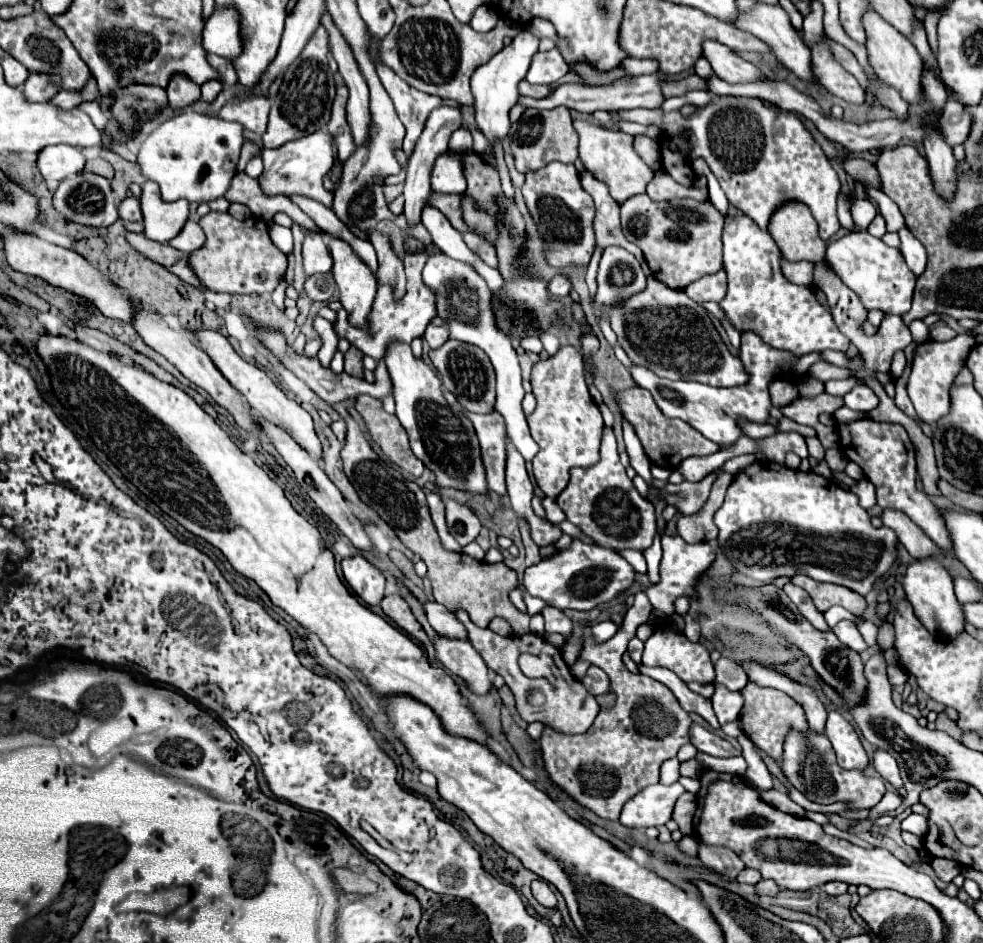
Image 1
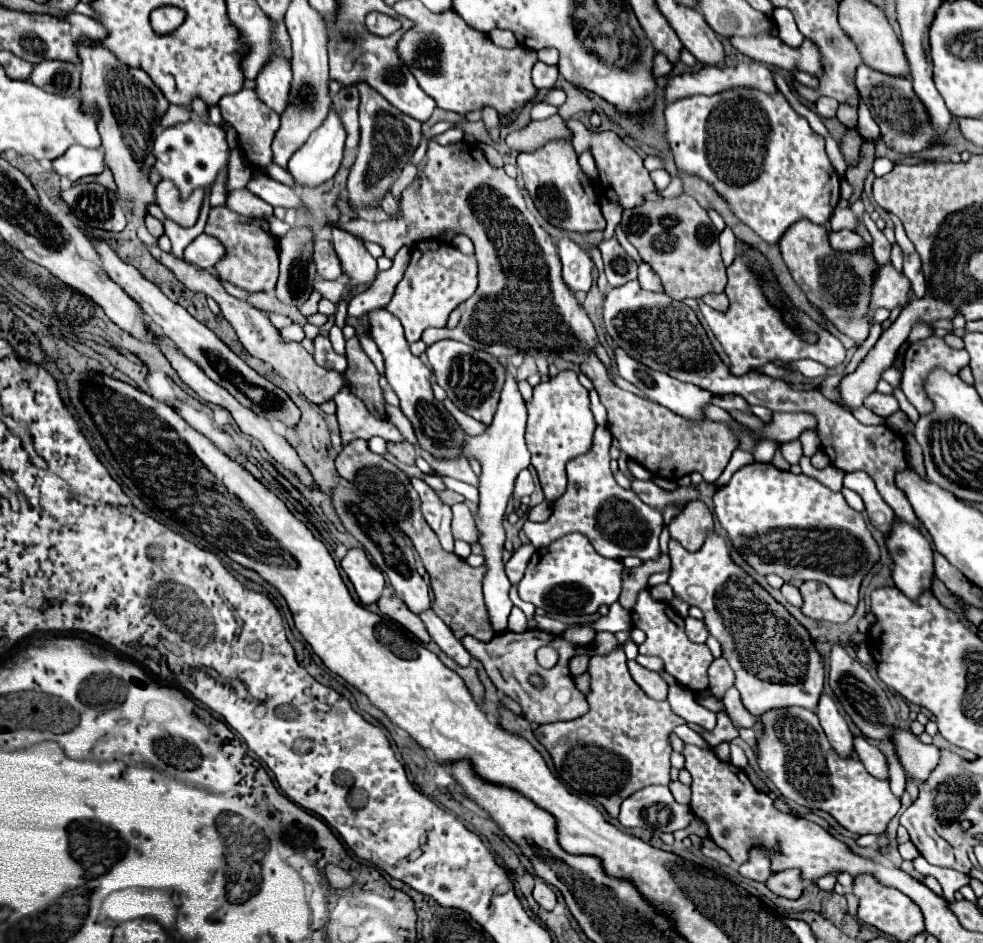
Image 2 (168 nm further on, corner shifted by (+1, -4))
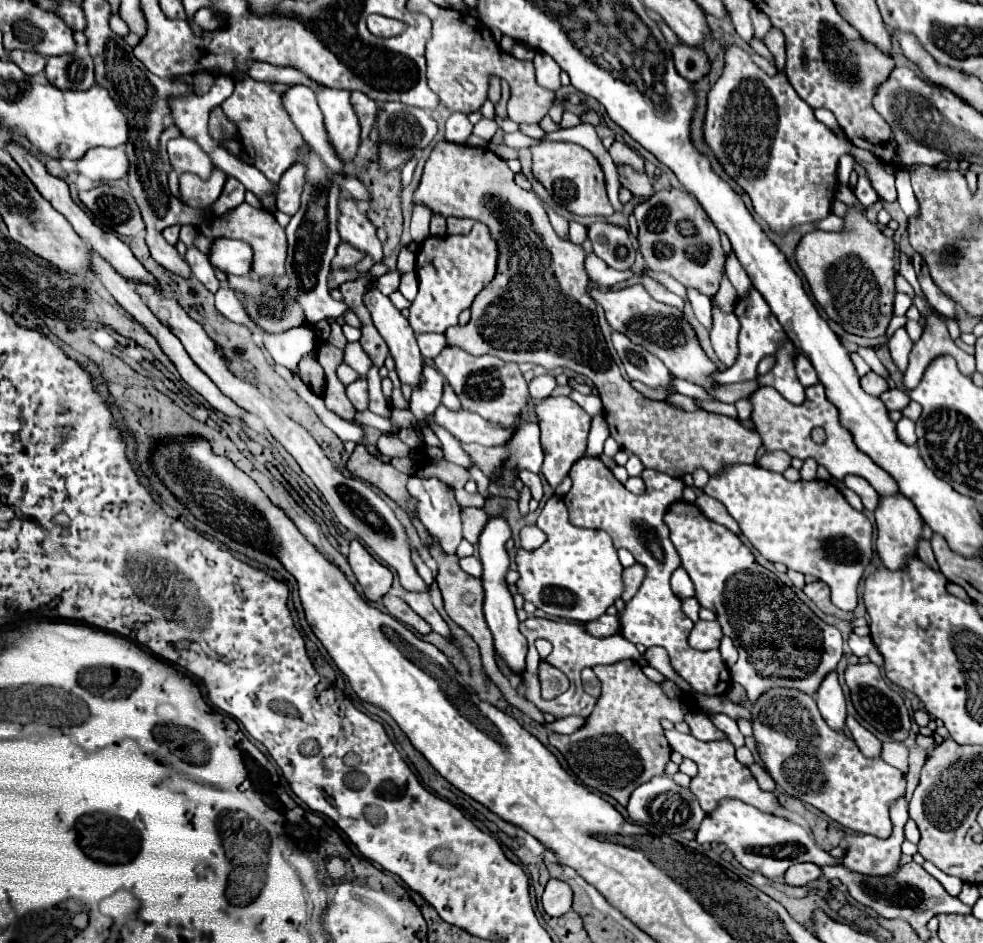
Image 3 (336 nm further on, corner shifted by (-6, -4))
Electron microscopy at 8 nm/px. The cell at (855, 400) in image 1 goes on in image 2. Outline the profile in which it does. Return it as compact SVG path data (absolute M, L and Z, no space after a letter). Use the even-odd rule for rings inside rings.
M873 392L865 398L863 402L865 408L869 408L871 412L875 412L877 416L881 418L887 418L891 416L893 412L899 410L899 404L897 404L897 398L895 396L887 396L887 394L879 394L879 392Z

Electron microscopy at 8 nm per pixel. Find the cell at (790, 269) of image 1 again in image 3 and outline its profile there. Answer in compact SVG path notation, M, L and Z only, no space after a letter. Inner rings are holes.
M726 46L724 72L708 92L708 110L704 122L704 138L712 148L724 170L746 190L752 198L754 210L764 218L774 232L784 232L790 226L816 222L830 214L830 202L834 198L838 158L845 154L868 163L881 163L872 152L850 144L847 138L838 138L822 122L816 120L814 110L796 94L788 76L778 72L768 76L760 70L738 46Z

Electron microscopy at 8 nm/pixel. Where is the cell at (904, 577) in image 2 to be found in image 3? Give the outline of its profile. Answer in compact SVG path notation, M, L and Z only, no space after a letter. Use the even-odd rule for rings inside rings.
M900 492L892 496L880 496L874 516L878 526L878 538L876 538L878 556L888 570L898 570L904 566L906 558L916 556L916 542L922 534L922 516L918 514L916 506Z

